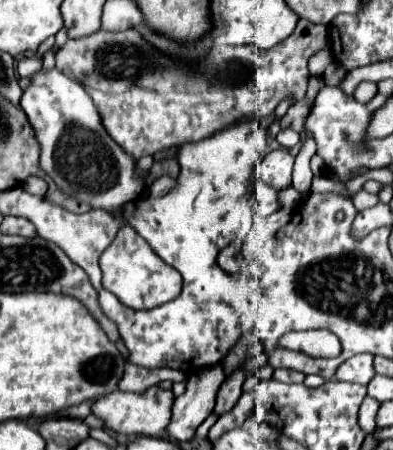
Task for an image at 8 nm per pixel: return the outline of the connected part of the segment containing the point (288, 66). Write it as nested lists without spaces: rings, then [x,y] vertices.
[[[301,19],[299,25],[295,27],[295,33],[287,37],[287,41],[281,41],[279,45],[267,51],[255,49],[253,45],[213,47],[209,55],[209,65],[205,67],[205,71],[195,67],[195,73],[193,73],[193,69],[187,69],[181,63],[177,67],[175,59],[165,57],[163,53],[155,51],[135,29],[127,29],[123,33],[101,33],[99,29],[91,37],[67,41],[65,47],[55,55],[57,59],[55,67],[63,75],[83,85],[83,89],[93,99],[111,139],[117,145],[121,145],[127,153],[131,153],[135,159],[139,159],[143,155],[153,155],[173,145],[205,139],[211,133],[215,133],[217,129],[231,125],[243,117],[247,119],[269,117],[273,115],[275,107],[283,99],[291,99],[293,103],[301,101],[307,93],[307,83],[311,79],[311,73],[307,69],[309,57],[325,47],[329,47],[329,27],[315,25],[315,23]]]

